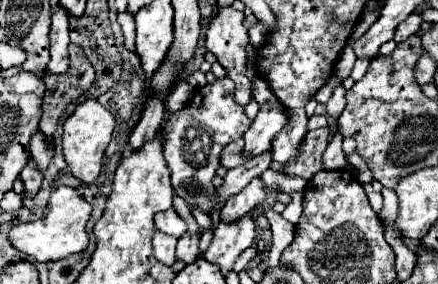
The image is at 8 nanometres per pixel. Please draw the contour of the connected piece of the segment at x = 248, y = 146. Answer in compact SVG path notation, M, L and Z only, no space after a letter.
M257 77L251 83L253 83L251 87L253 99L259 103L259 113L251 123L251 127L247 129L247 133L243 135L243 141L245 141L243 153L249 157L255 157L269 151L273 135L277 135L277 131L281 131L281 127L285 127L289 119L285 111L281 111L281 105L277 103L277 99L273 99L273 93L269 93L269 87L265 87L263 79Z

